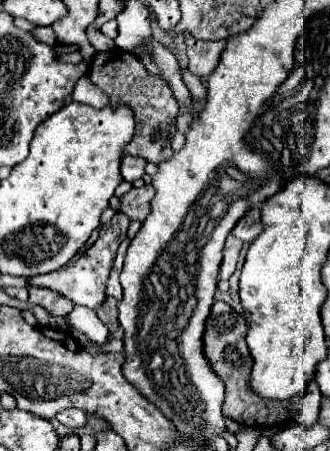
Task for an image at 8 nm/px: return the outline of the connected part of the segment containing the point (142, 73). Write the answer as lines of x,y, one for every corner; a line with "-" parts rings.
111,49
111,51
101,51
97,53
91,63
89,63
89,79
93,85
97,85
101,91
105,91
111,99
111,105
127,103
133,113
135,113
135,135
131,143
125,147
125,151
137,151
137,157
143,157
151,163
163,163
167,161
173,151
171,151
171,139
175,133
175,119
179,105
173,99
173,93
157,75
151,75
145,65
135,59
135,55
129,55
127,51
121,49

